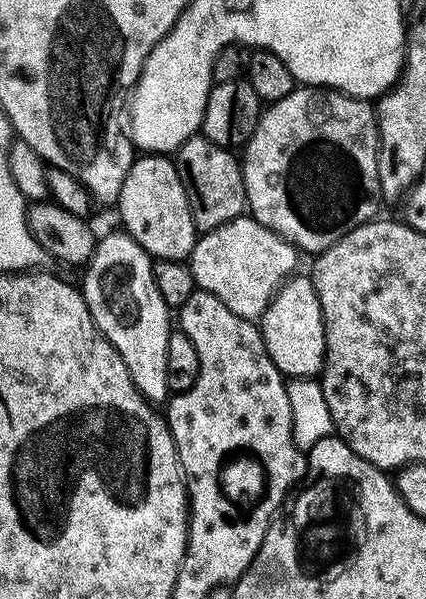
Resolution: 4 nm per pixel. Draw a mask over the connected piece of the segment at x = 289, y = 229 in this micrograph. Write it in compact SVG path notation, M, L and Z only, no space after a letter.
M303 85L296 87L289 95L285 95L285 99L270 102L264 109L267 110L260 115L259 122L256 123L255 130L252 131L251 138L247 141L247 150L244 151L243 155L241 154L244 189L247 197L246 208L257 223L261 223L266 229L272 229L273 232L279 233L304 254L318 255L324 253L330 245L337 243L337 239L349 235L349 231L353 231L365 222L372 220L378 214L375 212L378 211L379 205L381 206L379 176L377 175L379 128L372 102L362 97L350 97L349 94L341 93L338 89Z

